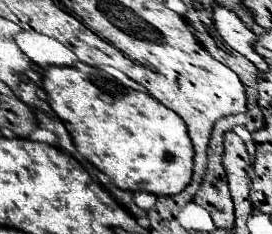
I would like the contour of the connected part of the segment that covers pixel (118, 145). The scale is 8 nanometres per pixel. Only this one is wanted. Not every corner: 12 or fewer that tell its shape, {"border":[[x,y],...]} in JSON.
{"border":[[83,62],[43,90],[117,188],[191,182],[181,116]]}

